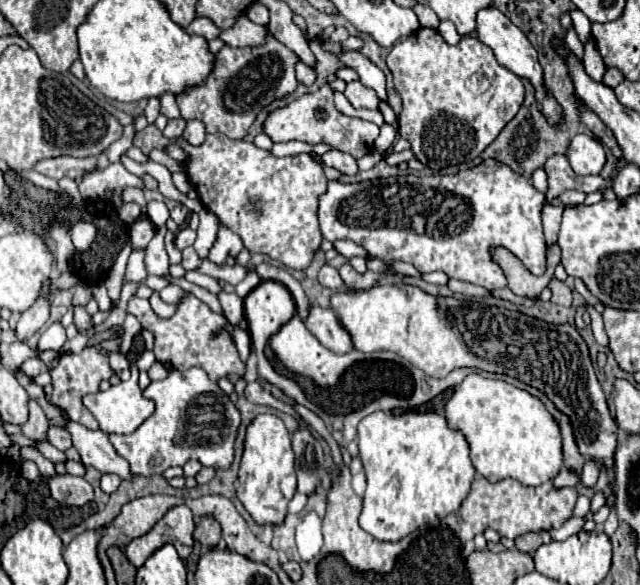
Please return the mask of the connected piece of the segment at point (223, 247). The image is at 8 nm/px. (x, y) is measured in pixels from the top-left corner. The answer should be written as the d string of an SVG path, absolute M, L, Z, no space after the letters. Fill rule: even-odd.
M219 222L219 232L217 232L217 240L209 252L209 260L215 262L215 264L223 264L227 260L227 256L231 254L239 254L243 250L243 242L241 238L233 232L233 230L227 230L227 226L223 226Z

